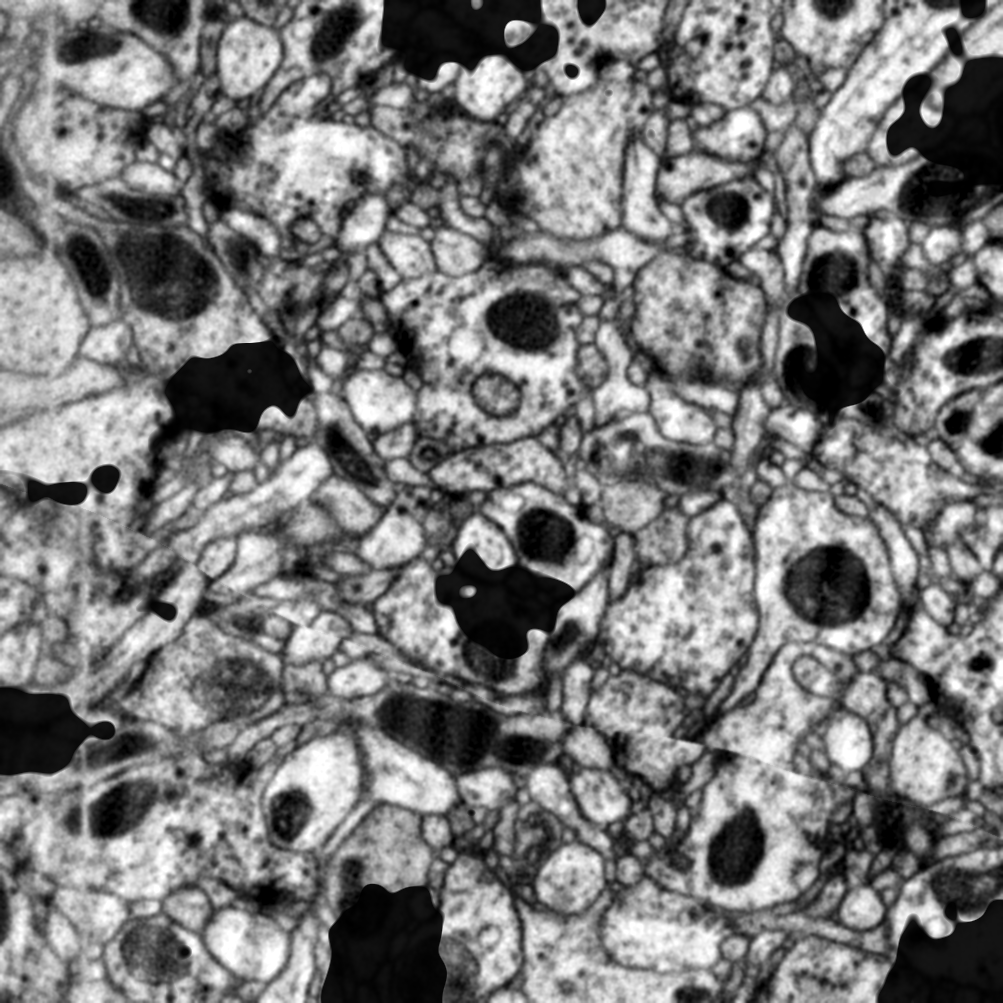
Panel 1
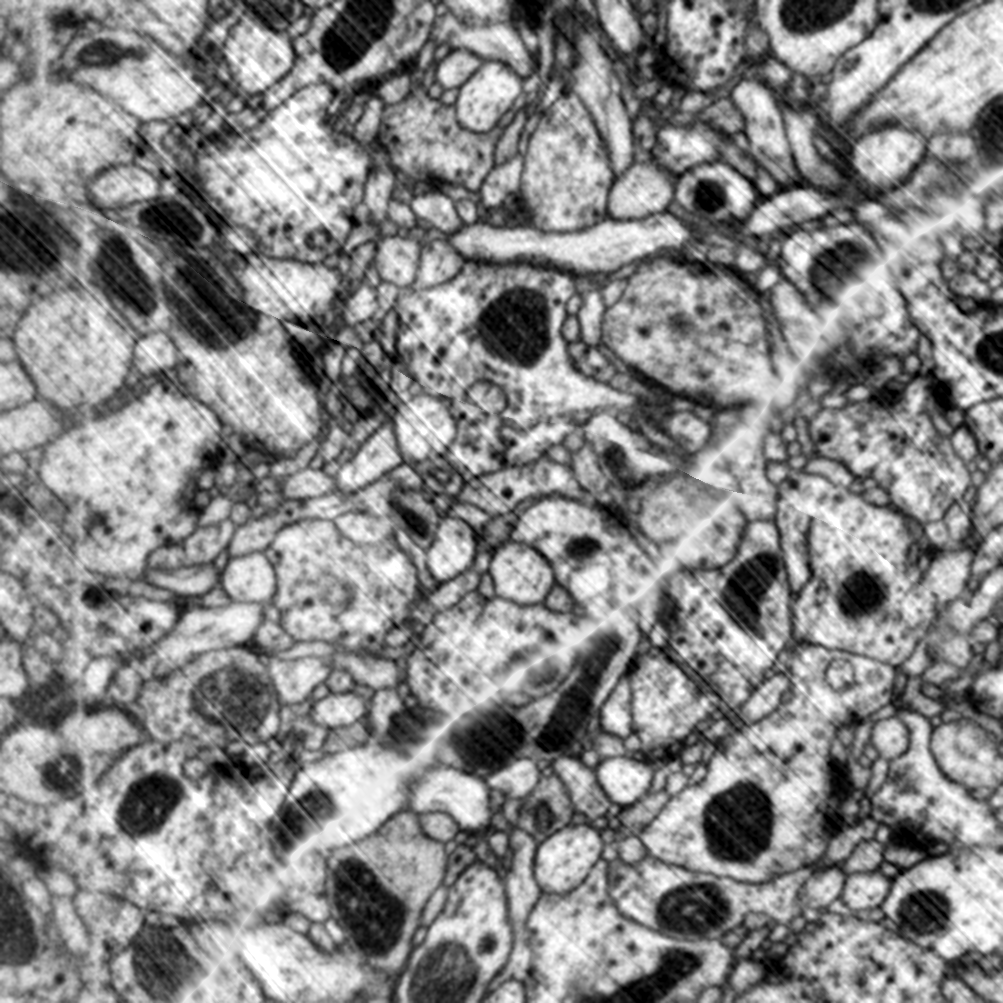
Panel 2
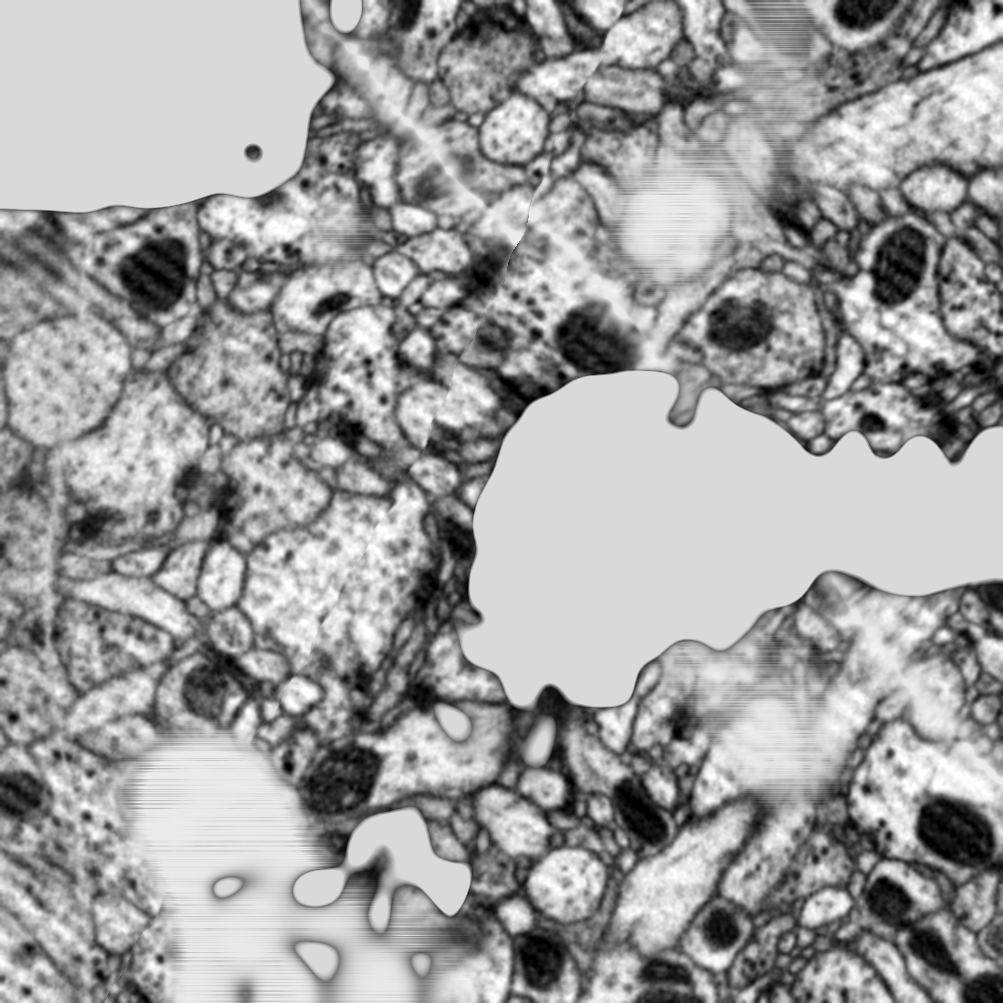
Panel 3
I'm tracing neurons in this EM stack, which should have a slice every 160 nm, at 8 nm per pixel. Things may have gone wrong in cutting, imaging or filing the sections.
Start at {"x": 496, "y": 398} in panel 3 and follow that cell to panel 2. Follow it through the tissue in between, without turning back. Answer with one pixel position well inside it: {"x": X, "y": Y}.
{"x": 426, "y": 428}

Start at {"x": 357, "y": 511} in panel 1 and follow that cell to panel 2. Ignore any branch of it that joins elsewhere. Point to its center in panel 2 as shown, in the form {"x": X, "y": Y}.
{"x": 359, "y": 526}

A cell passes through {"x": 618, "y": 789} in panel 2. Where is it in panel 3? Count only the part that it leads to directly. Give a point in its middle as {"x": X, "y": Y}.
{"x": 664, "y": 785}

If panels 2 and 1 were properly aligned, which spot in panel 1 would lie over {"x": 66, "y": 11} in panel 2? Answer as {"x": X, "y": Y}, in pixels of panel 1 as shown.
{"x": 74, "y": 3}

